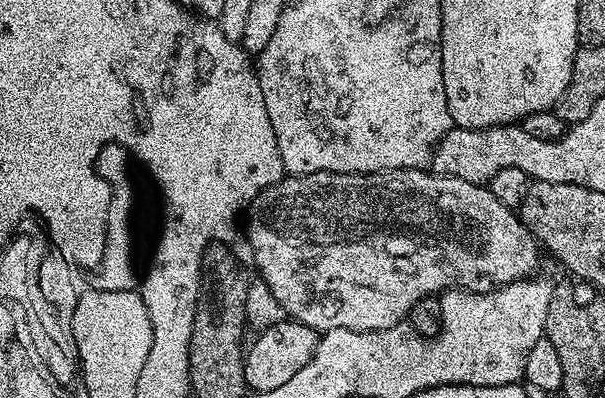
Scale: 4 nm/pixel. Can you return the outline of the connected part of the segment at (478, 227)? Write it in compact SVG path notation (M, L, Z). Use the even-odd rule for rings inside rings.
M425 168L389 169L387 173L329 173L316 171L312 175L283 176L282 180L260 191L244 213L246 237L250 240L250 253L258 264L257 276L272 291L279 310L287 318L304 323L316 331L351 329L357 333L370 333L373 329L391 329L409 318L412 307L426 297L441 294L457 286L470 293L487 293L513 281L531 276L538 265L540 246L515 210L504 207L486 185L468 183L455 177L439 177Z

